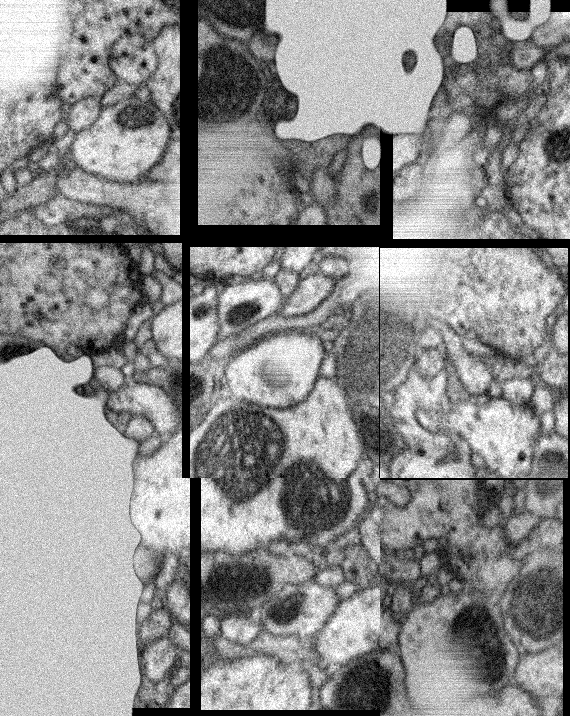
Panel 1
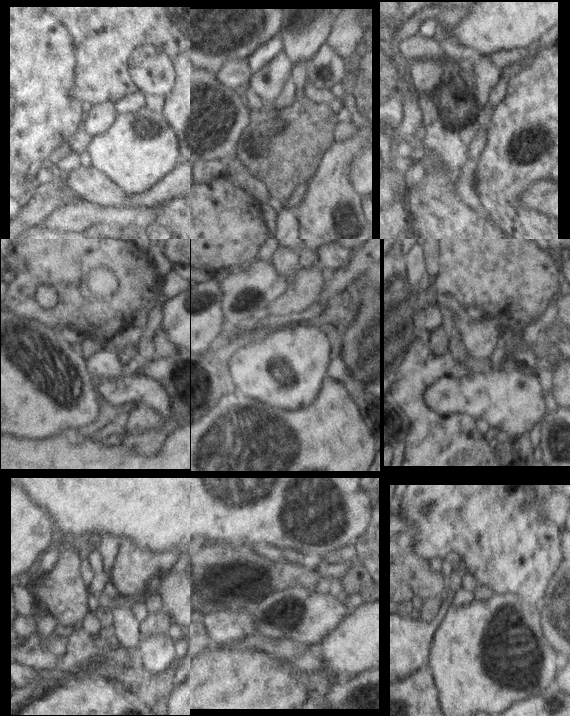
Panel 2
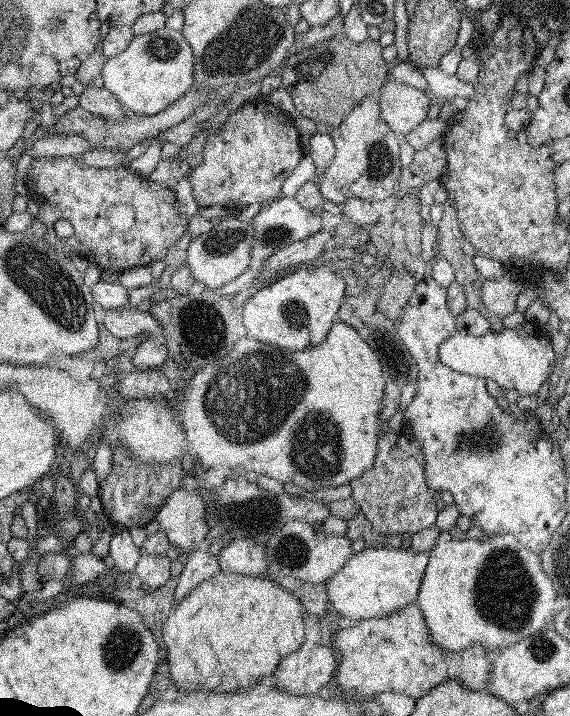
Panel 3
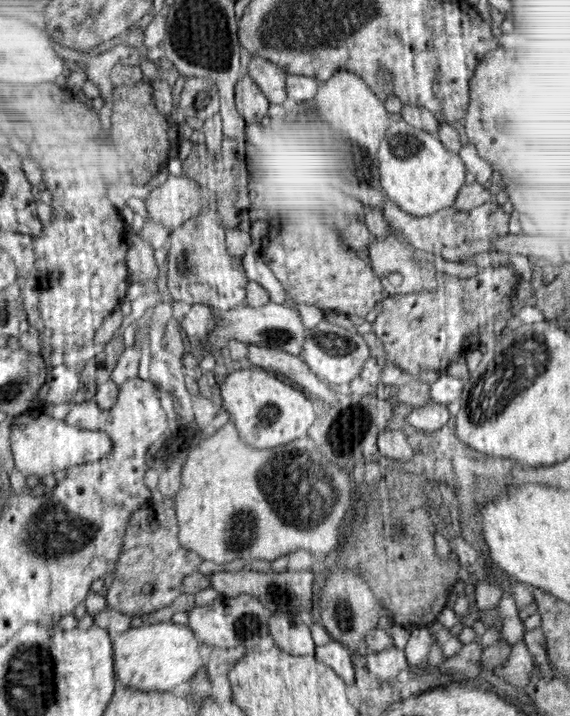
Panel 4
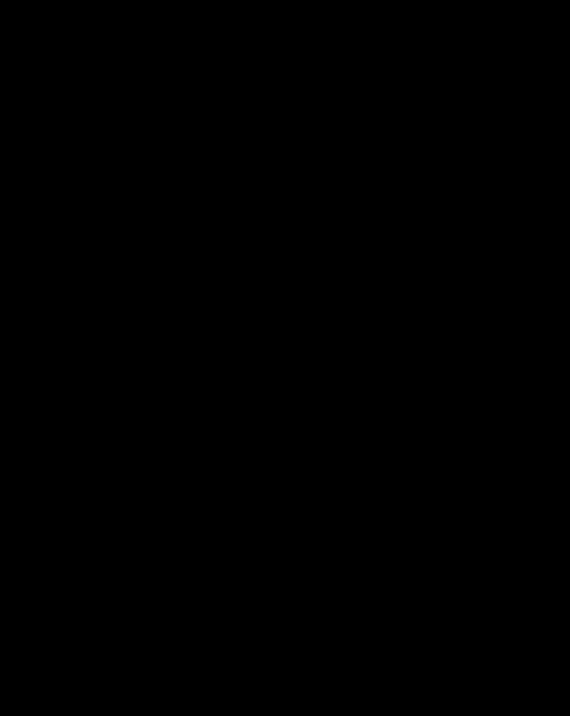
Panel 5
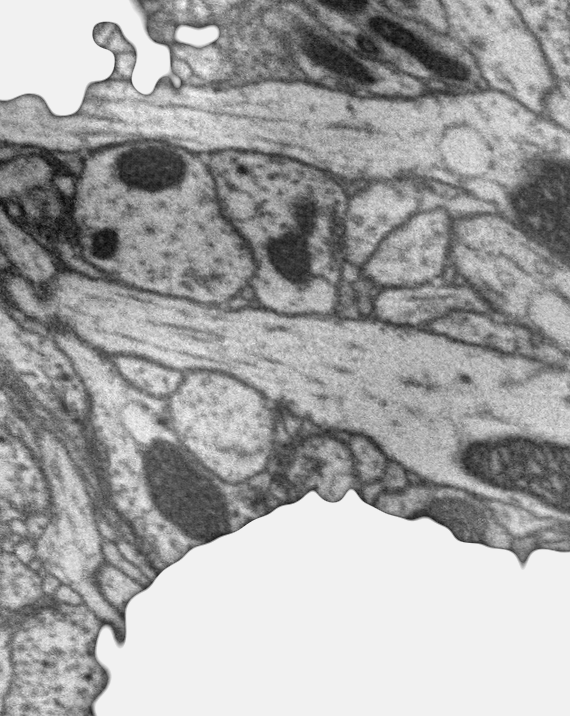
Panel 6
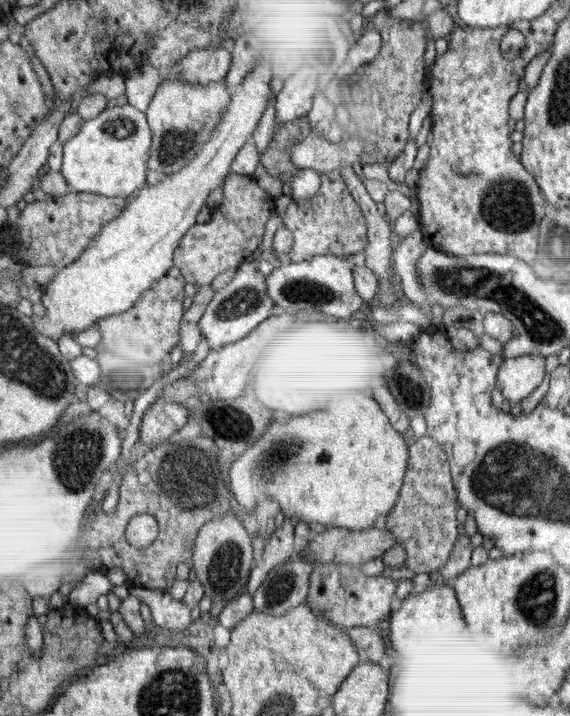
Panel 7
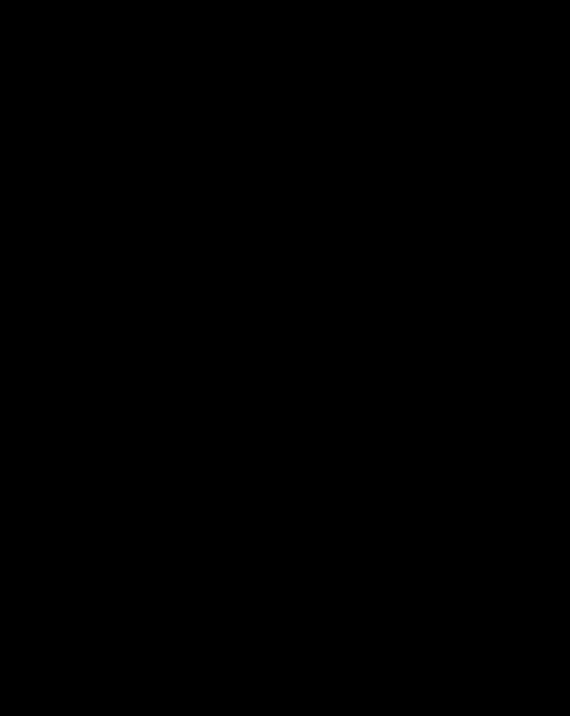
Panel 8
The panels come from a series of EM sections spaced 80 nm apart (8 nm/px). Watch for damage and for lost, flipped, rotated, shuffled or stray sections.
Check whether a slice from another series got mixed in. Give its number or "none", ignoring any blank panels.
6

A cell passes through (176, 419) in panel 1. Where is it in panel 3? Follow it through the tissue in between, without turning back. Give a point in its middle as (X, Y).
(124, 324)

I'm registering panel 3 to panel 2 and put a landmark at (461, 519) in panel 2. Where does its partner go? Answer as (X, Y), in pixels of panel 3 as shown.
(463, 463)

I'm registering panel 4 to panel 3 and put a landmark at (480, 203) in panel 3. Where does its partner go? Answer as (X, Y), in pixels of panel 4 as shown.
(90, 302)

